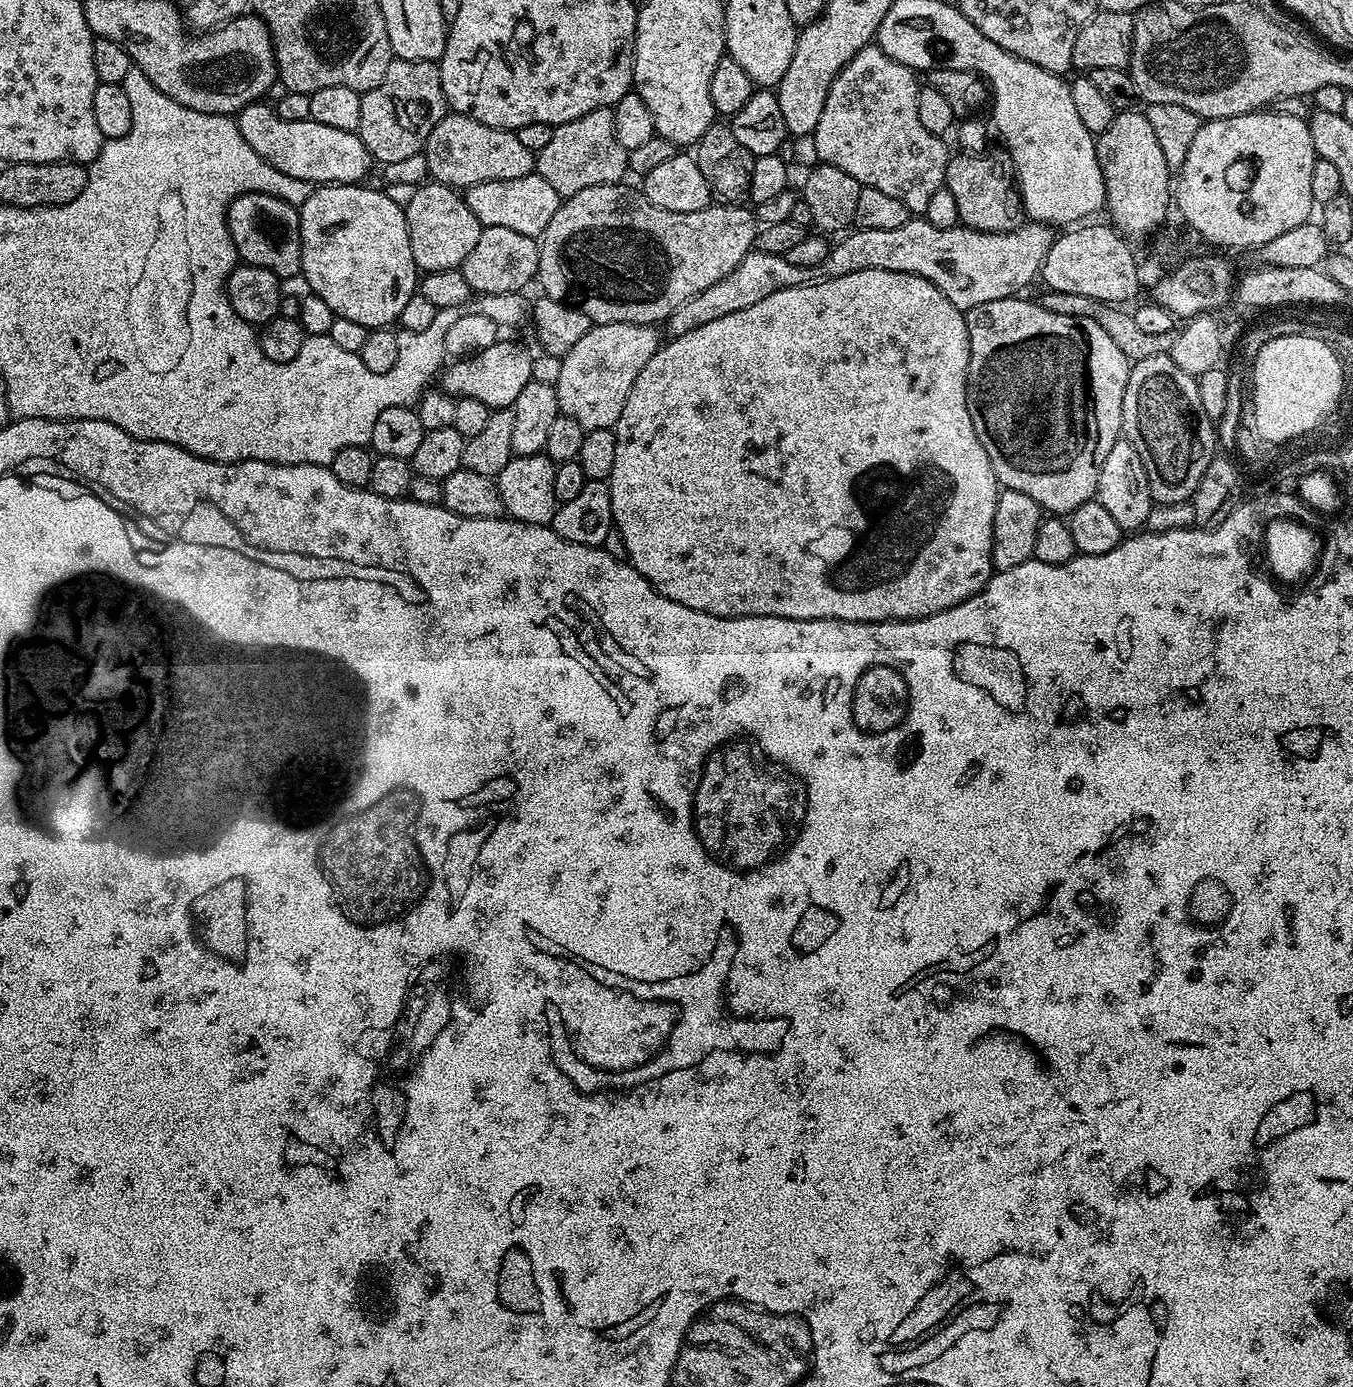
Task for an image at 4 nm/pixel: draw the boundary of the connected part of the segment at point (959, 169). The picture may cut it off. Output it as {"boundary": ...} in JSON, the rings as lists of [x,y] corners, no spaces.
{"boundary":[[[953,155],[944,175],[944,187],[954,194],[954,202],[958,202],[960,224],[979,232],[1012,232],[1020,227],[1022,205],[1013,169],[1003,168],[998,161],[984,156],[964,155],[968,156]]]}

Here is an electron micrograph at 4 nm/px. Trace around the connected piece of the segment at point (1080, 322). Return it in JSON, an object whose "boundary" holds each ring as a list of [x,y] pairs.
{"boundary":[[[1007,296],[967,309],[970,422],[974,422],[974,434],[978,434],[978,442],[982,442],[982,450],[986,450],[1004,488],[1034,498],[1045,513],[1070,514],[1095,497],[1102,462],[1106,462],[1110,446],[1121,439],[1122,398],[1130,362],[1098,322],[1054,314],[1035,299],[1020,299],[1024,298]]]}

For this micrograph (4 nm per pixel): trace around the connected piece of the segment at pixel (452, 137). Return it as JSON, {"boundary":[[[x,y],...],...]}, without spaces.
{"boundary":[[[447,113],[430,132],[424,144],[422,160],[431,174],[429,176],[435,183],[445,184],[448,187],[469,188],[475,184],[486,182],[510,182],[510,178],[526,178],[533,175],[536,166],[536,157],[522,142],[518,142],[515,131],[507,128],[486,126],[482,122],[474,122],[474,118],[460,113]]]}

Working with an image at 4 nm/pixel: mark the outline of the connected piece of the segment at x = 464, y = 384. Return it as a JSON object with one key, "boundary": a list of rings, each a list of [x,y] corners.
{"boundary":[[[501,338],[494,346],[474,354],[471,358],[456,358],[439,373],[438,384],[453,398],[472,398],[484,403],[491,410],[511,408],[516,403],[522,386],[532,378],[533,353],[528,353],[520,344]]]}

